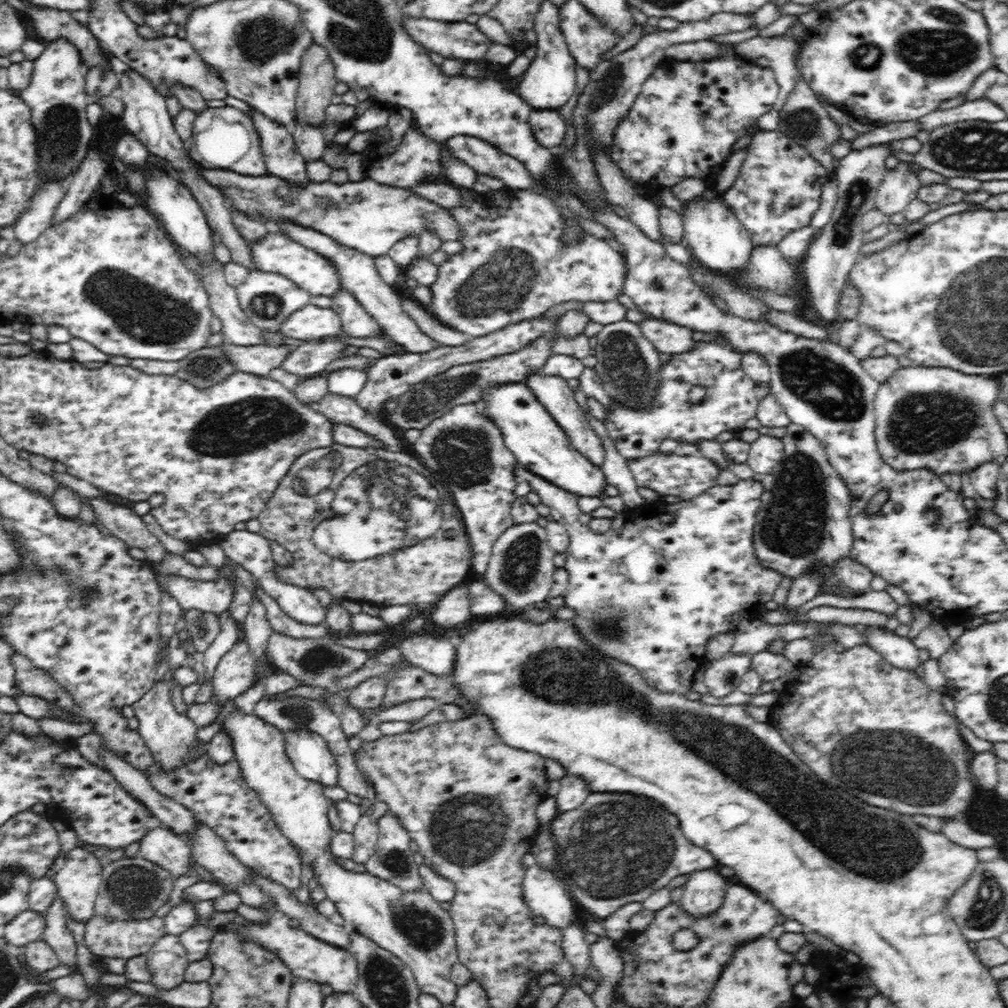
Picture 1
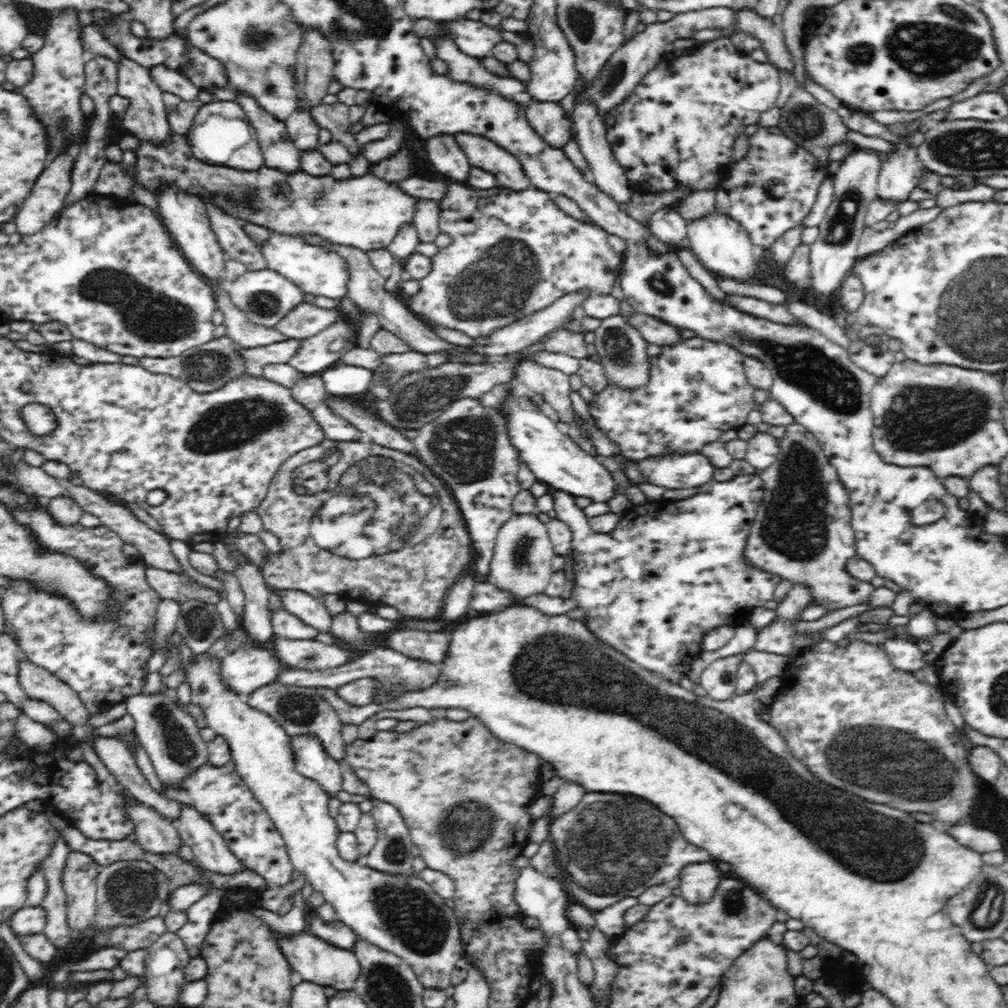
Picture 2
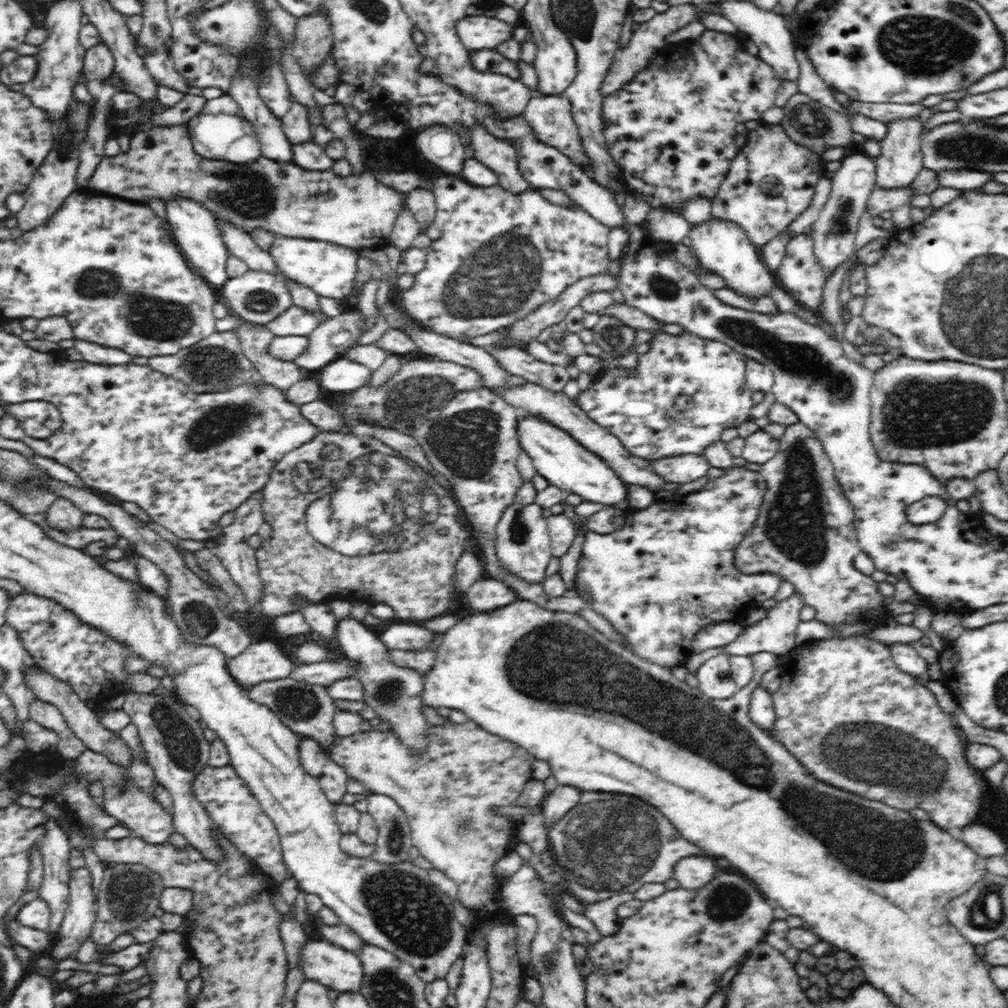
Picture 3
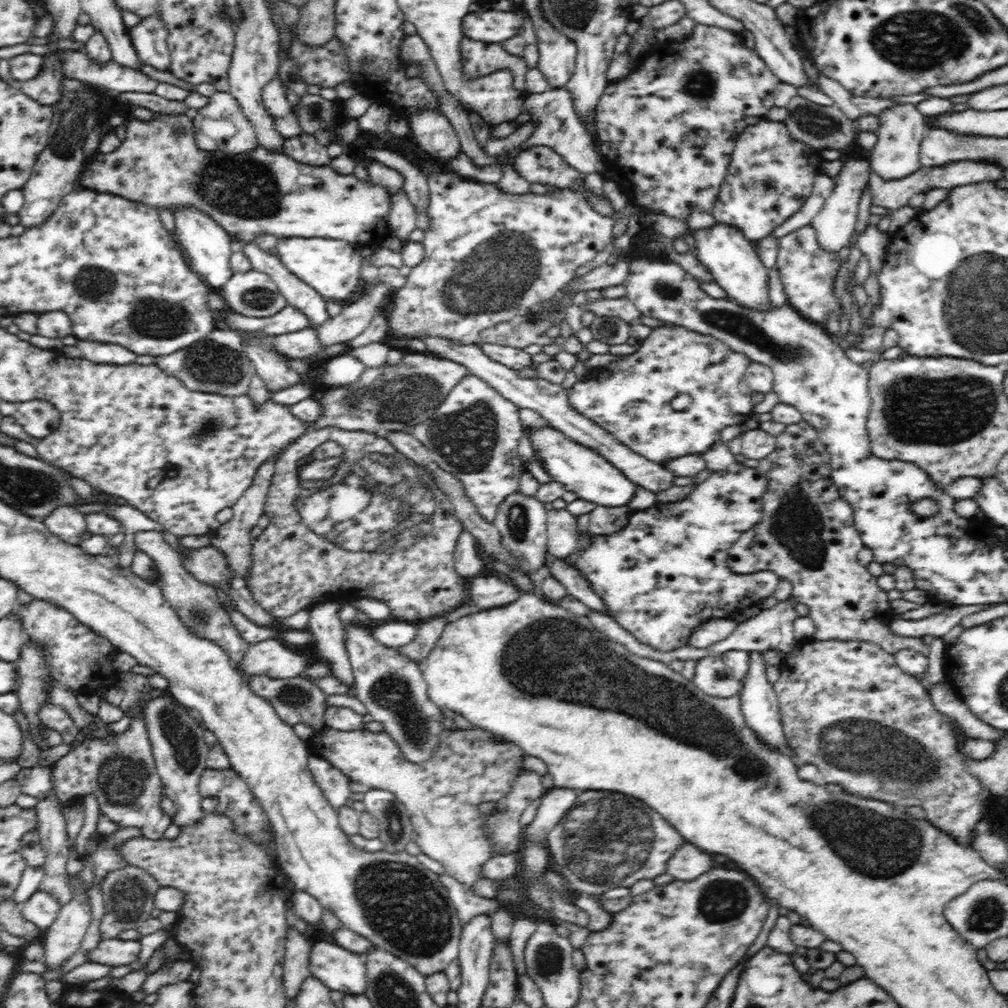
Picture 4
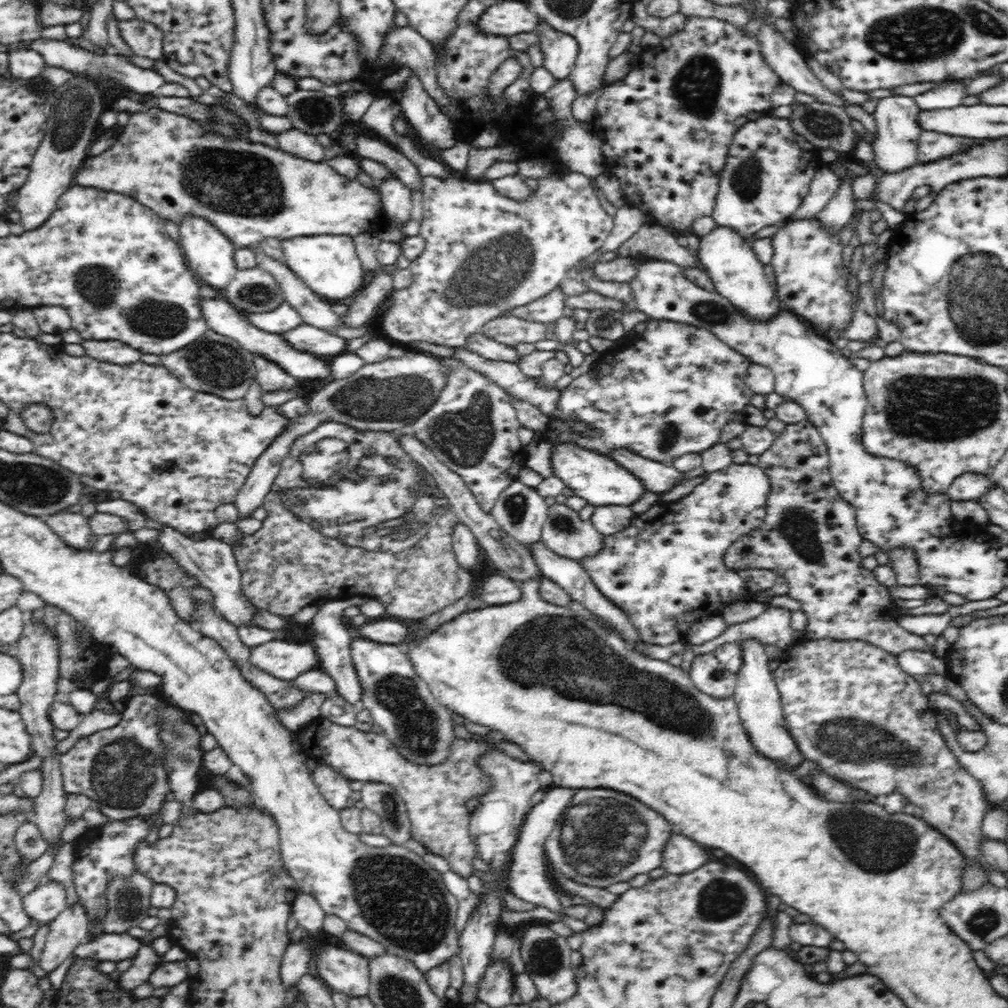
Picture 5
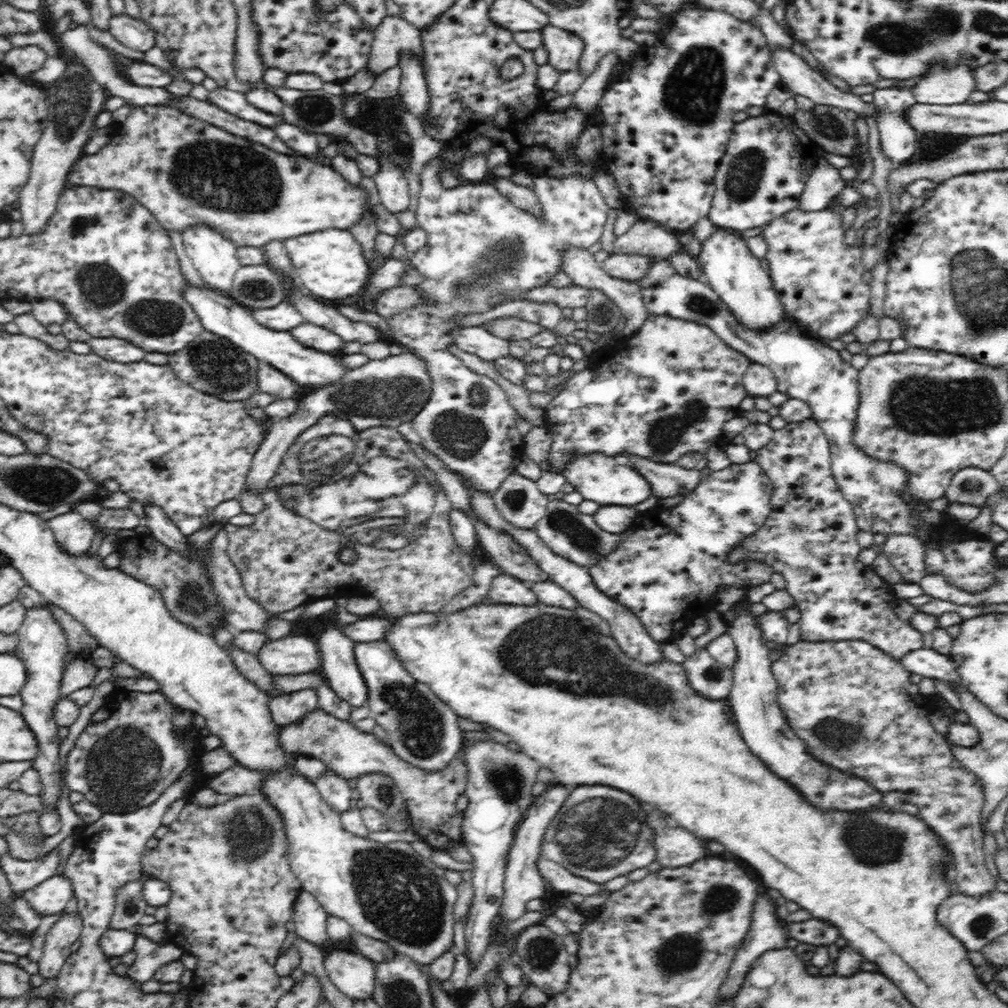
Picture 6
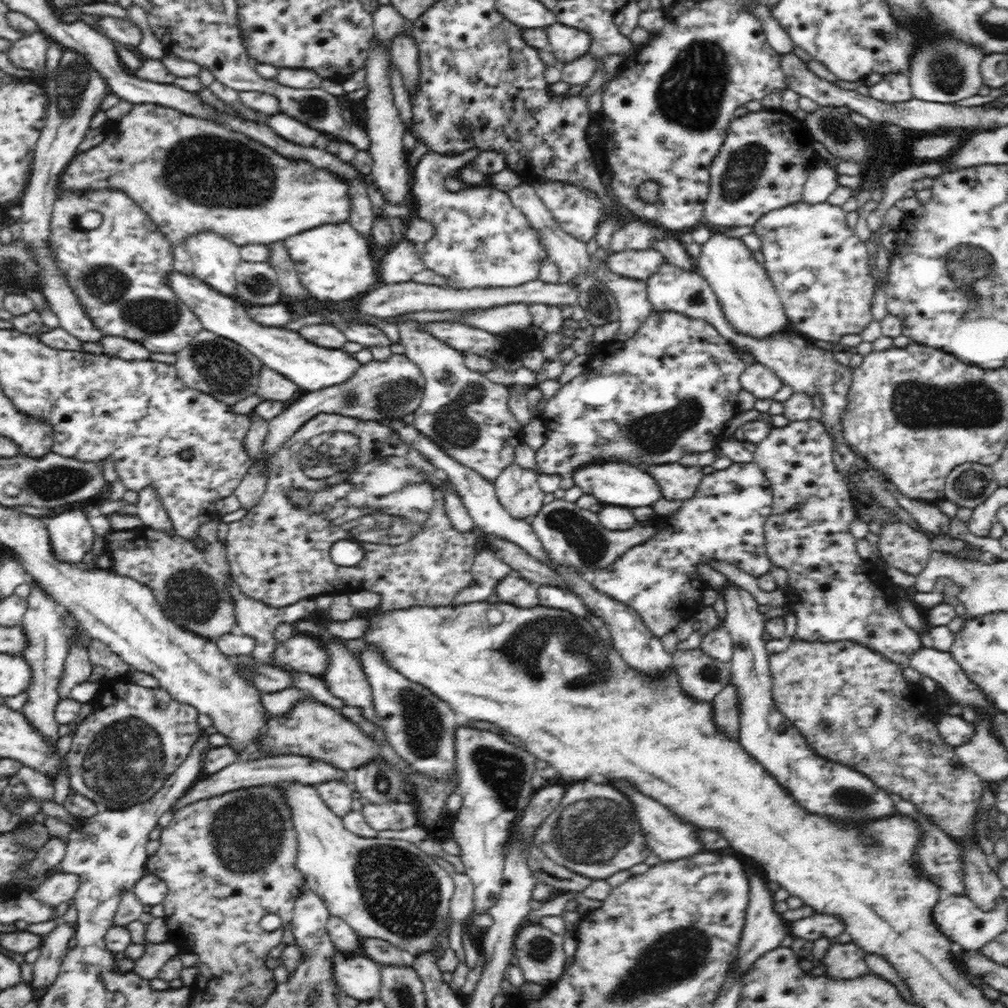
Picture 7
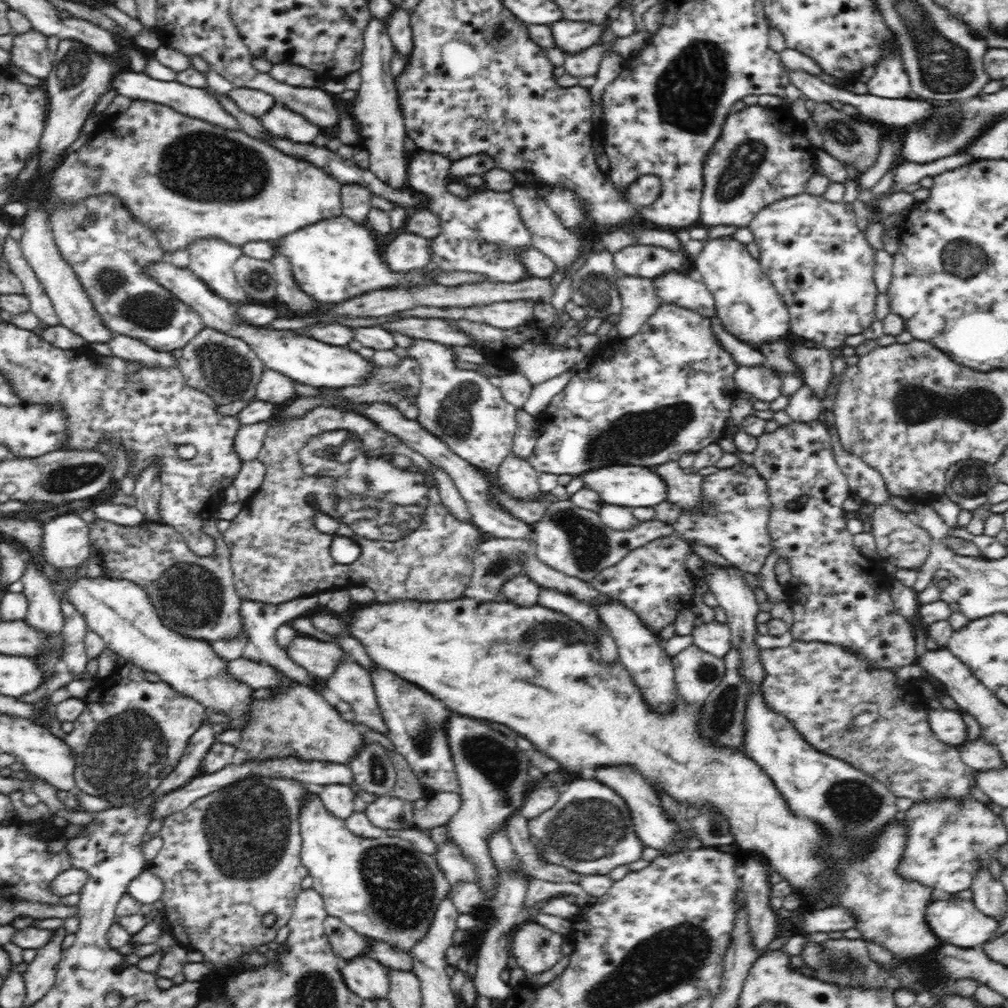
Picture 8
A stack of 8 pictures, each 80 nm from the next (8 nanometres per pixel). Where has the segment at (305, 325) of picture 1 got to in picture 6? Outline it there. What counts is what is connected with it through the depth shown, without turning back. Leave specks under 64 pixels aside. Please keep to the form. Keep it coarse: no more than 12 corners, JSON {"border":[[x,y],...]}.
{"border":[[288,300],[253,310],[258,324],[289,331],[305,322]]}

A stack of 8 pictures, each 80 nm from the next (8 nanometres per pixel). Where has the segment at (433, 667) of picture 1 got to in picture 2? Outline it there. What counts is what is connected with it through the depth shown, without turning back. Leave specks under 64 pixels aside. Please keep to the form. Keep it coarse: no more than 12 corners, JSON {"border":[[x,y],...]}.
{"border":[[390,631],[387,646],[407,658],[442,664],[450,638],[442,632]]}

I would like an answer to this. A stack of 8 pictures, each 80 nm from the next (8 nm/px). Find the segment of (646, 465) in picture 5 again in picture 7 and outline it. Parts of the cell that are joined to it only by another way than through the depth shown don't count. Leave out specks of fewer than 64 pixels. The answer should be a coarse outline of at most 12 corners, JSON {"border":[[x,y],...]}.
{"border":[[680,464],[646,466],[668,500],[690,500],[702,468]]}

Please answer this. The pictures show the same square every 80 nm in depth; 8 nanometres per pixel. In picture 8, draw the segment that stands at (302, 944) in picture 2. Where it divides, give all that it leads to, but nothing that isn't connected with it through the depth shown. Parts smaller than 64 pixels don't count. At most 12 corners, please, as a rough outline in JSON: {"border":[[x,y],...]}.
{"border":[[366,956],[342,968],[359,1000],[386,999],[389,969]]}

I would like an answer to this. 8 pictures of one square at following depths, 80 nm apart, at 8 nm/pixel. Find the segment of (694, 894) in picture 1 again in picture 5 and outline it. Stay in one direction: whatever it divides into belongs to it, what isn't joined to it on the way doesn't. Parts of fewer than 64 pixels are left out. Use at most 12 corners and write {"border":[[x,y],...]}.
{"border":[[670,834],[661,867],[690,874],[710,860],[694,839]]}

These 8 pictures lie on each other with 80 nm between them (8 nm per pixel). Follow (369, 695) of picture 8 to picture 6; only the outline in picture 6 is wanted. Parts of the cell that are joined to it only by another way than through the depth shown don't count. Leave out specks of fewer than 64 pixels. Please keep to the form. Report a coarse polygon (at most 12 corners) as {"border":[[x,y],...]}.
{"border":[[334,626],[319,634],[321,674],[354,708],[368,687],[355,641]]}

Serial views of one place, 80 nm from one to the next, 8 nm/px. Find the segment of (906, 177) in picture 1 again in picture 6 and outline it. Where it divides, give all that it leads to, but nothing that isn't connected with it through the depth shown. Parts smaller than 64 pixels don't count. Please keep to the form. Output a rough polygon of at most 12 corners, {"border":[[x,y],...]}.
{"border":[[906,88],[873,92],[880,146],[894,166],[920,153]]}

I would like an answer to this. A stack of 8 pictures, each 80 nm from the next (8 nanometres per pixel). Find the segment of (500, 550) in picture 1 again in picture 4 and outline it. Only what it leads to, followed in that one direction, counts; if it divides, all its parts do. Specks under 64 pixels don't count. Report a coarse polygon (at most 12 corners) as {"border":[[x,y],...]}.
{"border":[[518,490],[493,521],[528,575],[546,565],[548,511]]}

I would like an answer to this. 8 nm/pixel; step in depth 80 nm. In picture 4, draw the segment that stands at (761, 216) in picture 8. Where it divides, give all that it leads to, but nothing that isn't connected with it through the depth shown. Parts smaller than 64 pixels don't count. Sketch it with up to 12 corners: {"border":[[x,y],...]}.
{"border":[[813,226],[778,238],[787,304],[822,325],[841,310],[839,256]]}

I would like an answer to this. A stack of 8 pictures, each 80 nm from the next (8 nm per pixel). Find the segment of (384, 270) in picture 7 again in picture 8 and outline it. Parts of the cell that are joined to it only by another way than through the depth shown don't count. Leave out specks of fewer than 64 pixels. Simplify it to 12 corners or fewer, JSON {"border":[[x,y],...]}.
{"border":[[403,228],[384,250],[392,272],[430,266],[430,238]]}

